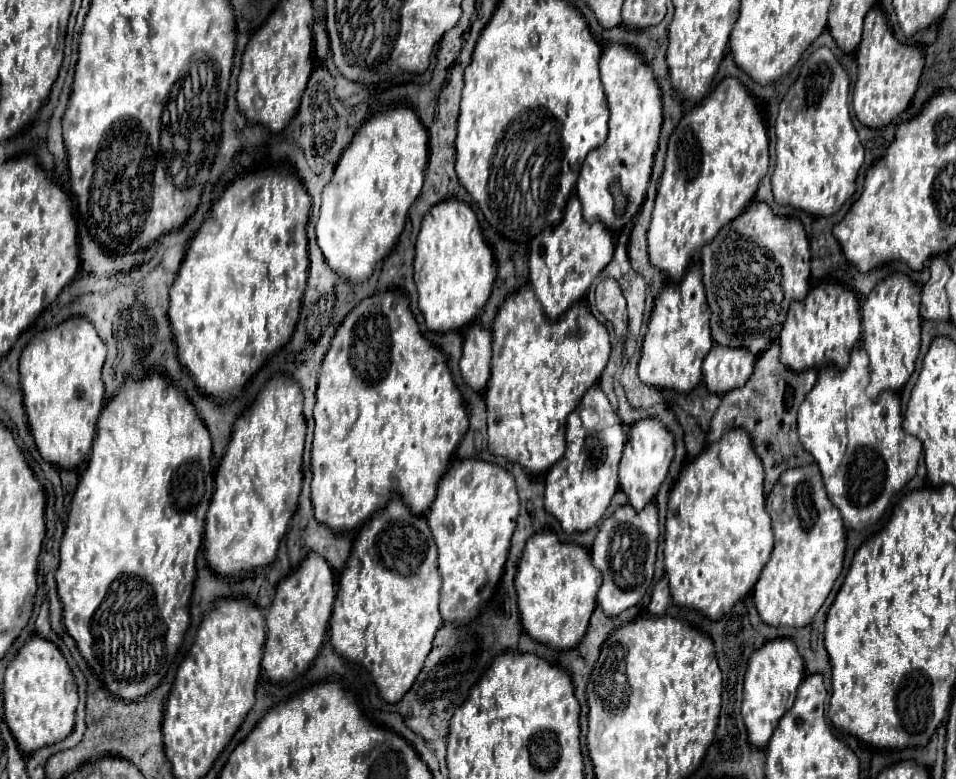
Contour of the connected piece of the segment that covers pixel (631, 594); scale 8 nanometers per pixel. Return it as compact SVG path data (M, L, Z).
M652 502L650 506L646 506L646 510L642 510L642 514L634 512L632 506L622 506L604 520L590 556L592 564L602 572L604 578L604 584L598 592L598 604L602 606L606 616L614 618L624 610L636 606L652 586L658 534L658 510Z

